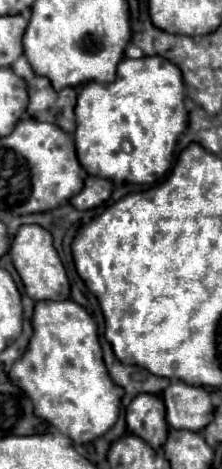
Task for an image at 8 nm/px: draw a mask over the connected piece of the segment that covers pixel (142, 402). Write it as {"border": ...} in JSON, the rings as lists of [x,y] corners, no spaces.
{"border":[[[138,394],[126,410],[126,426],[130,434],[140,436],[154,450],[162,448],[168,436],[162,398],[156,394]]]}

